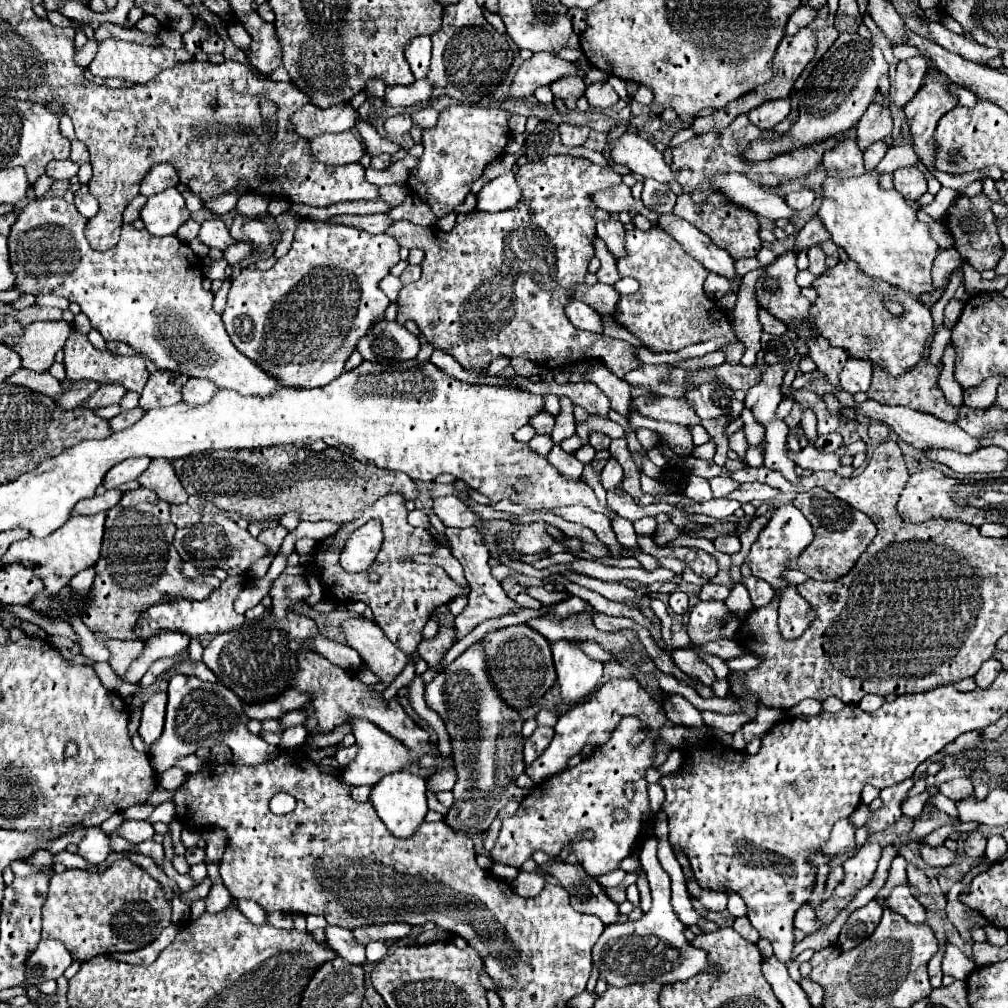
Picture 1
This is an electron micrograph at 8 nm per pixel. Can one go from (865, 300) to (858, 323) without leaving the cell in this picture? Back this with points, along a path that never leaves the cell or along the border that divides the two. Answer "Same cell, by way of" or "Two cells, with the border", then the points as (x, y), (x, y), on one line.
Same cell, by way of (864, 312)

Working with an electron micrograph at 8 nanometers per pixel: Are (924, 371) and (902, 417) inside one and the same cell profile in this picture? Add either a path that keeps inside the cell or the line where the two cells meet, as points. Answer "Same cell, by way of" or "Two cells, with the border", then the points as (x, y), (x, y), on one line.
Two cells, with the border (869, 399), (881, 404), (912, 408), (913, 410), (936, 416), (939, 420), (956, 423)

